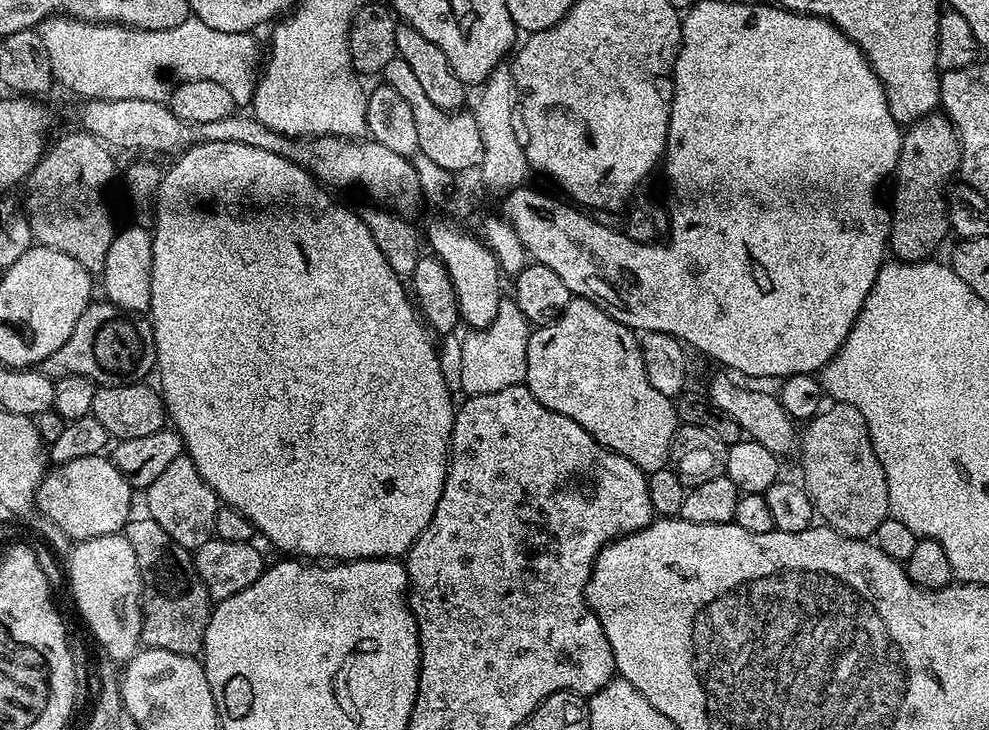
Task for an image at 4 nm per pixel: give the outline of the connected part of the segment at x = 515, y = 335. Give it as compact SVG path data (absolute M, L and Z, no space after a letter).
M501 299L498 314L494 314L486 327L465 333L460 344L460 384L468 396L488 394L504 390L506 386L525 383L530 325L522 310L518 310L515 299Z

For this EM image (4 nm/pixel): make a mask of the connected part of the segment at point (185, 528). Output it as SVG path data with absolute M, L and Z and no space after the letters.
M182 454L174 458L170 466L166 466L166 470L162 470L158 478L154 478L152 485L146 490L146 496L147 515L154 522L158 522L158 526L162 526L162 530L166 530L166 534L170 534L174 542L178 542L178 546L195 550L202 546L202 542L215 537L216 515L222 507L222 501L216 491L204 481L202 474L198 474L188 455Z

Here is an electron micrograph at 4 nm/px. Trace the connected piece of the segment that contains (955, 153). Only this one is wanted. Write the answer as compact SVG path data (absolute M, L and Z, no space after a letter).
M935 110L907 125L900 141L900 157L894 173L896 189L890 203L888 247L895 259L905 262L929 259L944 235L949 235L946 193L959 166L960 139L947 116Z

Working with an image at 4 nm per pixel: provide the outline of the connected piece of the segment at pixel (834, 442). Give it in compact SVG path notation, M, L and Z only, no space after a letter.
M833 403L807 421L805 428L798 452L804 455L802 480L817 517L843 536L855 540L875 537L878 526L889 519L890 513L886 474L874 454L866 418L854 406Z

